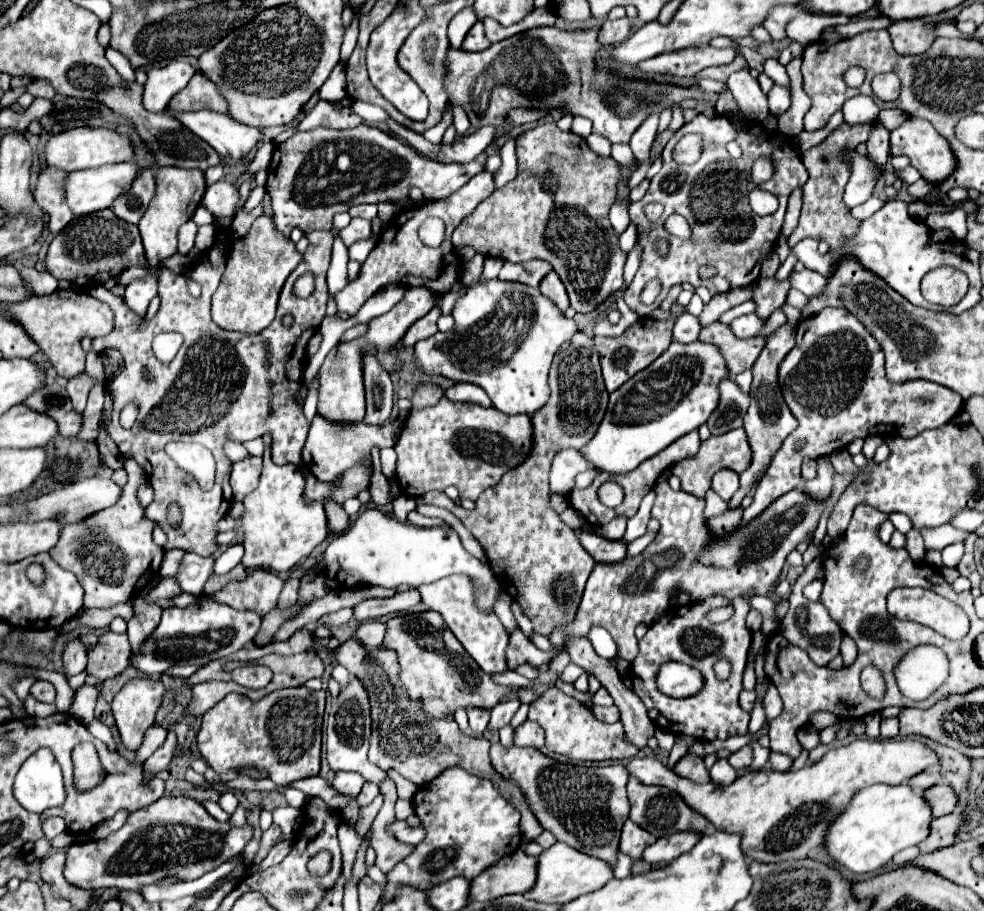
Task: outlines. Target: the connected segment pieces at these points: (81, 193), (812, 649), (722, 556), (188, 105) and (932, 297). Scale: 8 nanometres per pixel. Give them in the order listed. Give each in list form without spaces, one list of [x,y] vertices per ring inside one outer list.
[[[132,162],[70,172],[64,180],[66,204],[76,216],[104,210],[120,192],[128,190],[136,172],[140,172],[140,168]]]
[[[796,582],[790,592],[790,610],[786,618],[782,620],[780,632],[786,636],[790,644],[796,644],[808,652],[808,656],[818,664],[818,666],[828,666],[830,660],[834,660],[840,654],[840,640],[844,636],[842,628],[830,618],[828,610],[820,602],[808,600],[804,594],[804,582]]]
[[[658,482],[654,490],[656,490],[656,500],[652,506],[652,516],[656,516],[660,520],[660,530],[658,530],[656,538],[636,558],[628,558],[620,564],[596,564],[594,566],[594,570],[586,582],[586,590],[584,590],[584,596],[582,596],[582,602],[580,602],[580,608],[578,608],[574,620],[568,624],[562,624],[560,628],[556,628],[548,636],[554,646],[564,648],[564,640],[568,636],[584,636],[584,634],[588,634],[592,624],[604,626],[612,634],[612,638],[618,646],[616,658],[610,660],[610,664],[616,668],[618,658],[626,660],[626,662],[632,662],[636,658],[638,640],[632,640],[634,628],[640,622],[656,622],[668,610],[668,600],[674,592],[678,592],[678,594],[688,592],[692,602],[702,602],[714,594],[722,594],[724,598],[730,600],[730,588],[756,588],[758,594],[766,596],[778,584],[778,576],[782,572],[788,552],[792,552],[798,542],[808,538],[808,532],[816,530],[818,518],[824,508],[824,502],[814,502],[806,494],[802,494],[800,490],[792,490],[792,492],[786,492],[784,496],[780,496],[778,500],[774,500],[762,514],[758,514],[746,526],[738,524],[730,536],[716,540],[714,534],[710,534],[708,522],[704,518],[704,498],[696,498],[696,496],[686,494],[682,490],[674,492],[668,486],[668,482]]]
[[[198,72],[188,82],[188,88],[184,88],[184,92],[178,92],[170,100],[168,112],[194,112],[204,108],[226,112],[224,98],[220,96],[220,92],[216,92],[216,84],[212,84],[202,72]]]
[[[936,268],[922,278],[922,296],[944,308],[956,306],[968,292],[968,278],[954,268]]]

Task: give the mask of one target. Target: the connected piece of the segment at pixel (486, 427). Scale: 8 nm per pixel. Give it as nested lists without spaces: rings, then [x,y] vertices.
[[[446,396],[438,400],[436,406],[428,406],[422,410],[410,410],[406,416],[404,428],[400,438],[394,446],[398,452],[398,466],[396,466],[396,482],[400,490],[410,498],[420,498],[430,490],[444,490],[446,486],[454,484],[460,490],[460,498],[476,500],[486,488],[498,484],[508,468],[514,468],[528,456],[528,448],[532,448],[532,426],[526,414],[504,416],[496,412],[496,408],[482,408],[470,402],[452,402]]]

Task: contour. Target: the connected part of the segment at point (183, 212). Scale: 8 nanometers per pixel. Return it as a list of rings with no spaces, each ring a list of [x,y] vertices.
[[[166,166],[155,170],[156,194],[140,220],[138,228],[144,242],[146,260],[152,268],[156,268],[164,258],[176,254],[176,232],[178,228],[188,222],[202,202],[202,196],[206,192],[206,180],[204,172],[194,169],[184,169],[175,166]]]

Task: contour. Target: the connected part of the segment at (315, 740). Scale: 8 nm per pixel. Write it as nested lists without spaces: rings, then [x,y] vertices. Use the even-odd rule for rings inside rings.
[[[306,686],[274,690],[258,702],[244,700],[242,694],[232,692],[204,714],[198,750],[216,774],[256,768],[258,772],[266,770],[278,788],[286,788],[294,780],[316,776],[320,770],[324,704],[324,690],[312,692]]]

